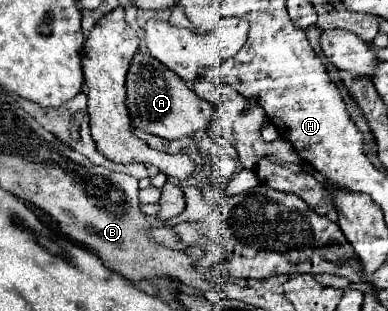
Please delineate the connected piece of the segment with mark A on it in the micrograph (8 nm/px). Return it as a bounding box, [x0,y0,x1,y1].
[126,52,214,140]

